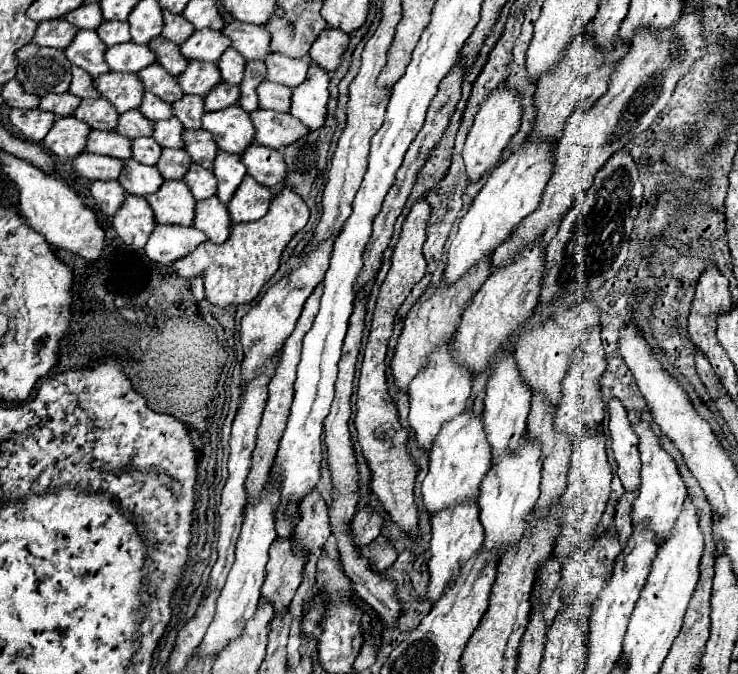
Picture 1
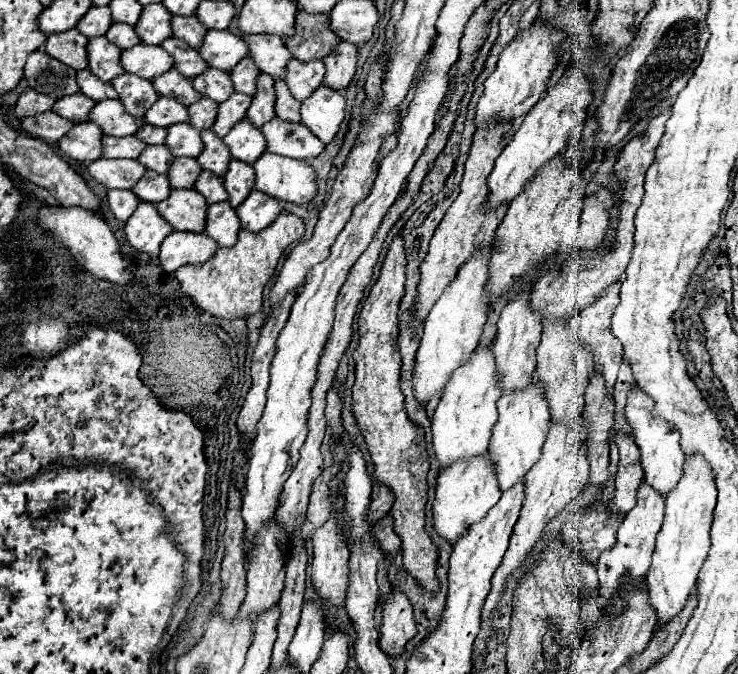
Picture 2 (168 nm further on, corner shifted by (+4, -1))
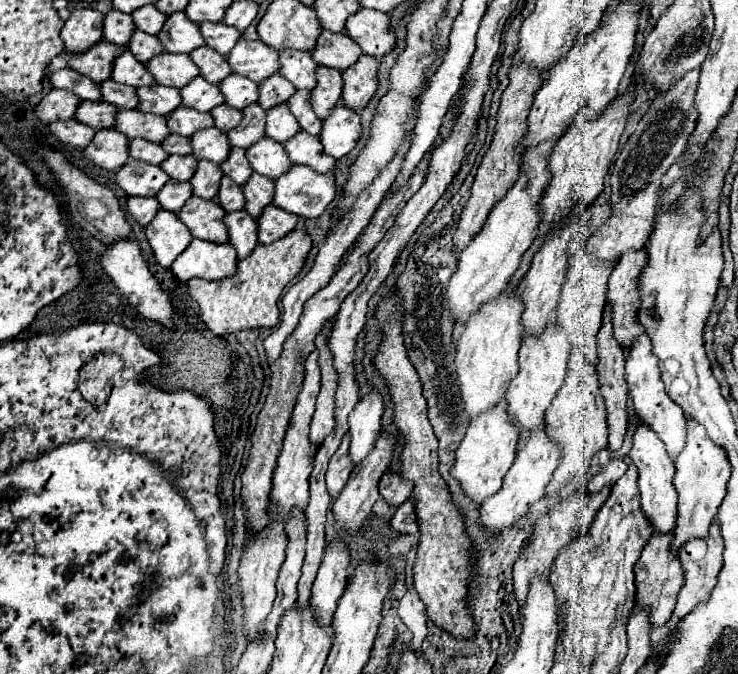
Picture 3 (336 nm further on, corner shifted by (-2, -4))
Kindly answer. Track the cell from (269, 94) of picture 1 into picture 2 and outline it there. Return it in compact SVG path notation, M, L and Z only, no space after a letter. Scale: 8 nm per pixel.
M276 81L276 115L290 123L300 123L300 101L296 101L284 81Z

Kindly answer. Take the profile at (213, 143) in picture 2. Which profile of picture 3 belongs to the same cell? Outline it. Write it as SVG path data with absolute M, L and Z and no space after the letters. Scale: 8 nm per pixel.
M232 148L230 154L228 154L228 160L220 164L220 170L222 174L230 176L236 184L244 184L248 180L248 176L252 174L252 168L244 156L244 150L242 148Z

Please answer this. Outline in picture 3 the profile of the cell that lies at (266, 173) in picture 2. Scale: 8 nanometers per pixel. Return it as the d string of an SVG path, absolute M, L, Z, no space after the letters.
M294 164L288 172L284 172L280 178L274 180L272 204L286 210L286 212L302 216L302 218L318 218L326 210L326 206L334 200L334 196L336 196L334 176L330 176L330 174L322 176L320 172L314 172L312 168L306 168L302 164Z

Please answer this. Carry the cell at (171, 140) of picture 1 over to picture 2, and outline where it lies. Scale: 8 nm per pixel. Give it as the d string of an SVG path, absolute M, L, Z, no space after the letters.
M188 123L168 127L166 147L174 157L198 157L198 153L204 149L200 129Z

